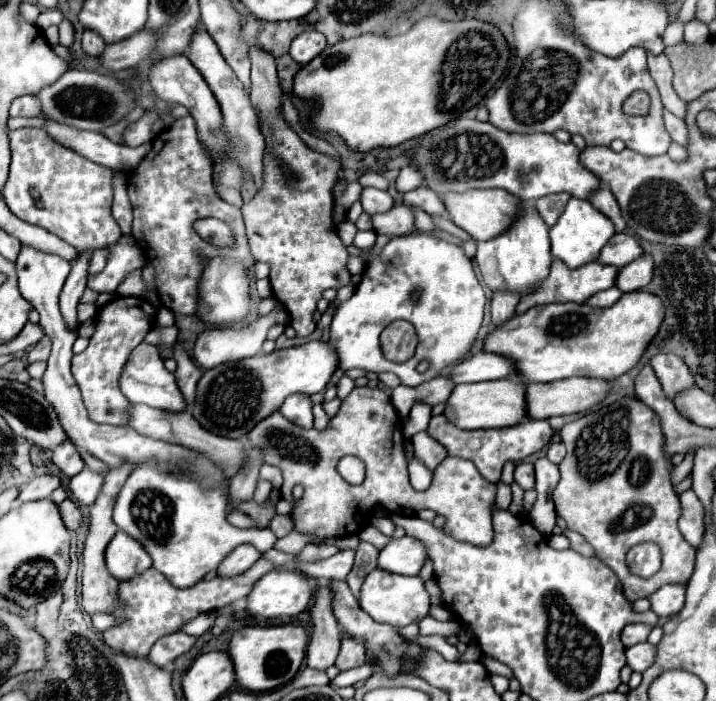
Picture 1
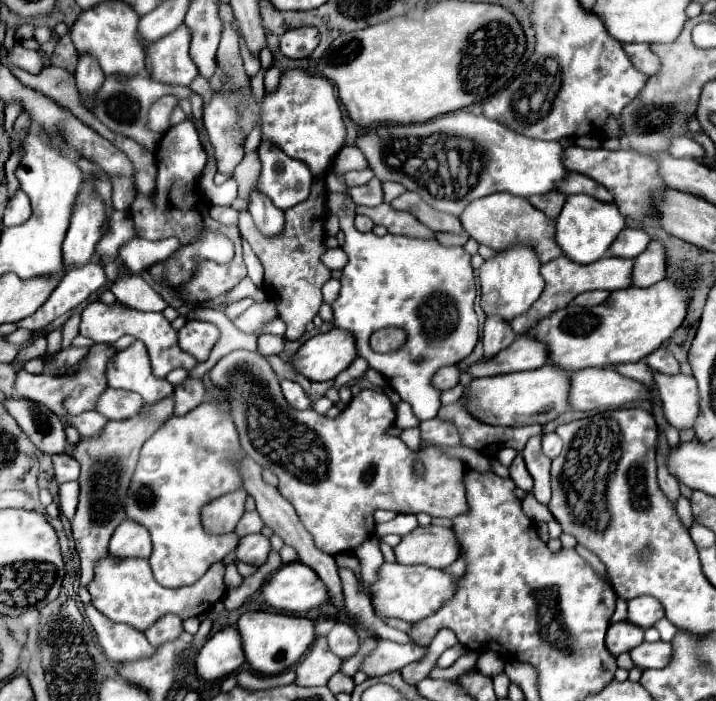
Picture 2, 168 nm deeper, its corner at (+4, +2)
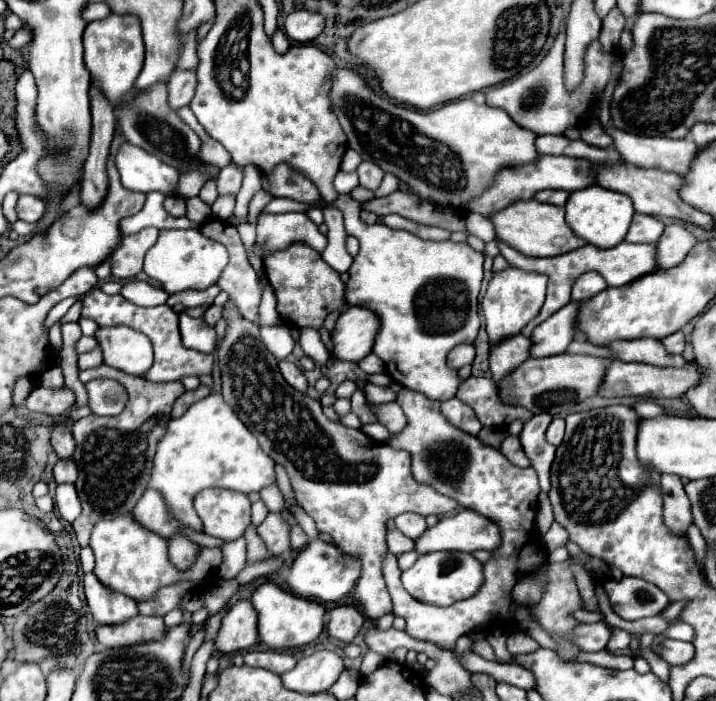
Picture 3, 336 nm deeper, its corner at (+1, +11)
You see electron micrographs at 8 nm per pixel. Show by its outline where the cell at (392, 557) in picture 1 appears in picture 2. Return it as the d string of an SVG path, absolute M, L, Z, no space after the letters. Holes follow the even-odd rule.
M428 525L404 535L394 547L394 555L400 565L432 565L442 569L458 559L460 547L452 529Z

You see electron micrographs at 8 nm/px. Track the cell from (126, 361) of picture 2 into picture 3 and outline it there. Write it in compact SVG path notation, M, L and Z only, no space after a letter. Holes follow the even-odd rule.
M127 326L99 328L95 338L103 352L103 362L117 370L123 370L133 376L145 374L153 364L151 340L141 332L135 332Z

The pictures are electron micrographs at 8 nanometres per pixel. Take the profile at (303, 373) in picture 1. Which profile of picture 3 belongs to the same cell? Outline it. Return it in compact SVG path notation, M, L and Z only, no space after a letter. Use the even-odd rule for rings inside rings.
M347 306L331 336L335 358L349 362L363 360L371 352L371 344L375 344L375 332L379 332L379 316L369 308Z

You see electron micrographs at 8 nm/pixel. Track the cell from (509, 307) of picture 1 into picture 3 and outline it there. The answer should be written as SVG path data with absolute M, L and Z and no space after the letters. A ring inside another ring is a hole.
M523 334L507 338L503 342L499 342L495 348L491 348L491 374L493 380L503 380L503 376L507 376L507 372L515 370L519 364L523 364L525 360L531 358L529 350L531 350L531 340L525 338Z

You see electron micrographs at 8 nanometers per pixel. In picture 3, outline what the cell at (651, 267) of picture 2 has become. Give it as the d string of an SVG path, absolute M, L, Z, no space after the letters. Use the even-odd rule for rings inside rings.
M671 224L665 228L663 236L657 242L657 250L659 250L659 268L667 270L677 266L687 254L689 250L697 244L695 236L691 236L691 232L687 232L685 226L681 224Z

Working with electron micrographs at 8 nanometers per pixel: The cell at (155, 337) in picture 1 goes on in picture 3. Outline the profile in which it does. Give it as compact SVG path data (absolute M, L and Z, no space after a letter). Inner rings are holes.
M95 348L93 352L87 352L87 354L81 354L79 356L79 370L87 370L87 368L95 368L95 366L101 366L103 364L103 356L101 356L101 350Z

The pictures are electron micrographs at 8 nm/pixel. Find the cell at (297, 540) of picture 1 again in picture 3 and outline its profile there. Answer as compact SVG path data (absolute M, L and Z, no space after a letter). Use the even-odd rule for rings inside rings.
M251 524L251 526L247 528L245 540L247 540L247 560L249 560L249 564L259 562L259 560L265 560L267 548L265 548L261 536L257 536L257 526L255 526L255 524Z

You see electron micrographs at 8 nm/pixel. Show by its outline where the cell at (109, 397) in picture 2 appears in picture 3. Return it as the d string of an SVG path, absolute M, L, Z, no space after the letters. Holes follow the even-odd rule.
M97 378L85 384L89 394L89 408L97 416L117 416L127 402L127 390L109 378Z

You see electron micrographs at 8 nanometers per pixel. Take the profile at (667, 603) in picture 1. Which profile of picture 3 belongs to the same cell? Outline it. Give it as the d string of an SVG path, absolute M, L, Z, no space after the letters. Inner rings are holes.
M623 576L621 580L603 580L601 586L609 598L611 610L623 620L655 616L669 604L667 594L643 578Z

